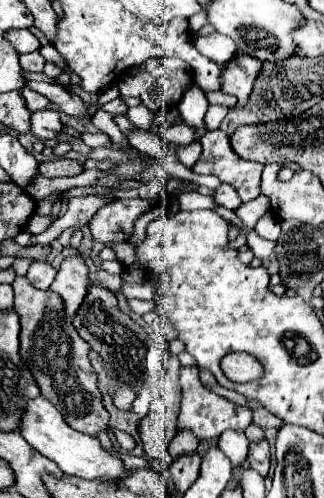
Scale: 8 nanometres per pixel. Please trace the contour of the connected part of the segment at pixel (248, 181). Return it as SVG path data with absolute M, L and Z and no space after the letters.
M207 132L201 138L203 154L193 166L197 174L213 174L221 182L231 184L243 202L249 202L259 196L259 182L263 164L243 160L231 148L227 134Z

